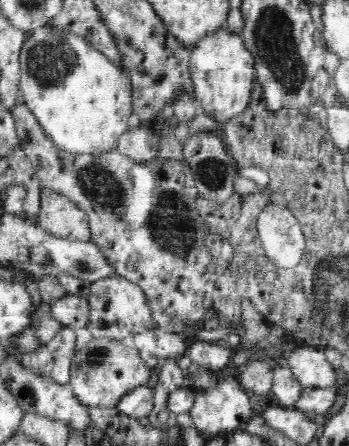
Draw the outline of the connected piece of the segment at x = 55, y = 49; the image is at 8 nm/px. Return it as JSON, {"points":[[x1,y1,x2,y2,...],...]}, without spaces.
{"points":[[45,25,28,33,19,62,24,103,38,120,44,135,59,150,80,155,116,150,120,136,128,129,133,103,130,81,119,66,94,49,88,41,73,36,72,33,57,32]]}

